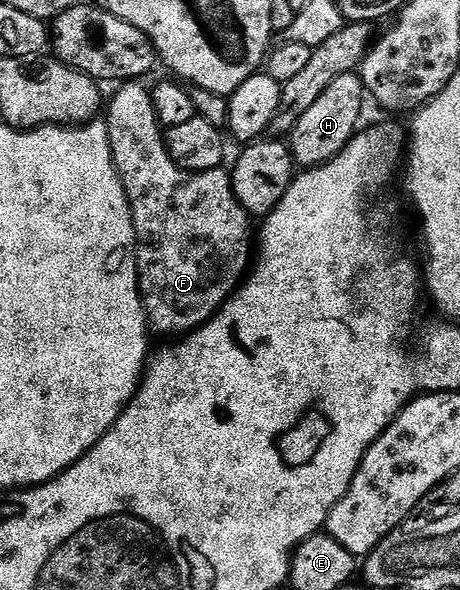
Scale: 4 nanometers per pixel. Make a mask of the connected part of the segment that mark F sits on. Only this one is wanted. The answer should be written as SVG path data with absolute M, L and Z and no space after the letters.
M125 81L113 95L113 100L108 100L107 110L103 115L103 122L109 130L109 140L111 141L111 153L113 154L113 164L117 170L117 175L121 179L121 184L125 190L125 196L129 202L129 210L133 213L133 238L137 249L137 284L141 290L141 300L145 306L145 317L149 320L150 328L161 335L173 335L169 337L181 337L191 331L196 331L203 326L212 315L217 314L217 310L229 300L229 296L237 290L239 284L246 278L251 267L251 243L249 247L249 223L251 216L245 212L243 205L233 192L233 180L230 172L225 169L215 171L184 171L180 165L169 155L166 136L163 134L161 122L157 120L155 105L150 88L141 81Z

